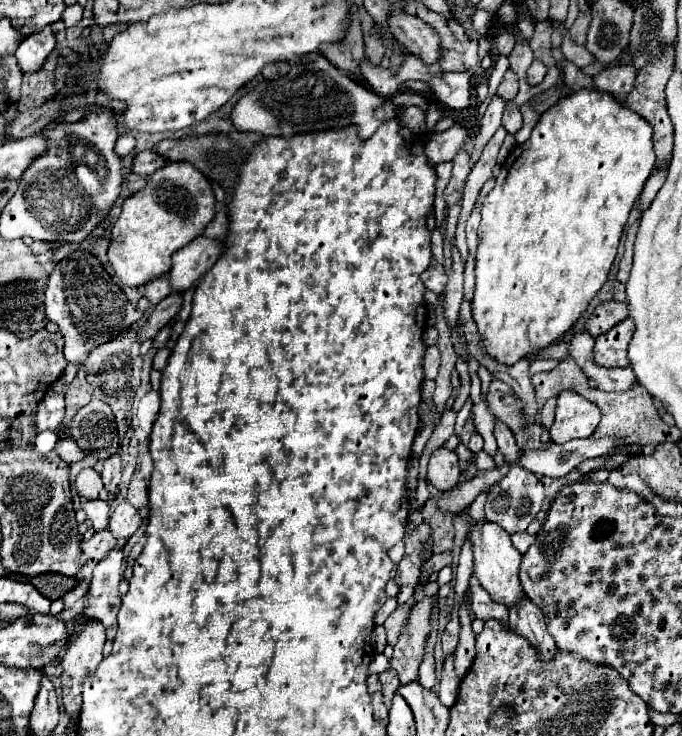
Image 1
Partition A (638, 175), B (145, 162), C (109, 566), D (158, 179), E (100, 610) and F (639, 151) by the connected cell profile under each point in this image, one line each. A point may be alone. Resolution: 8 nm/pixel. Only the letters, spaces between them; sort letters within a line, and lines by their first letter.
A F
B
C E
D

